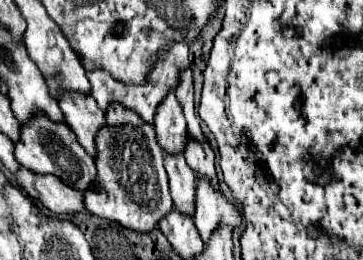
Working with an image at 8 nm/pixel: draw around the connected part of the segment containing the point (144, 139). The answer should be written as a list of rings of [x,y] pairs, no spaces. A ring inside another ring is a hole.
[[[111,106],[107,116],[107,128],[97,136],[97,182],[101,192],[87,192],[87,210],[99,218],[117,222],[123,228],[135,232],[151,232],[173,210],[169,196],[167,172],[163,166],[165,154],[155,142],[155,128],[123,110],[123,106]]]

